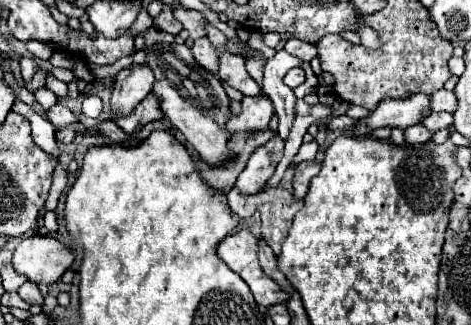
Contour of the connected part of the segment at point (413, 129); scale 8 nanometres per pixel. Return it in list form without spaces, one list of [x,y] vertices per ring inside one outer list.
[[[421,123],[413,125],[405,129],[404,138],[405,142],[413,144],[423,144],[428,142],[433,136],[432,131],[425,129]]]

